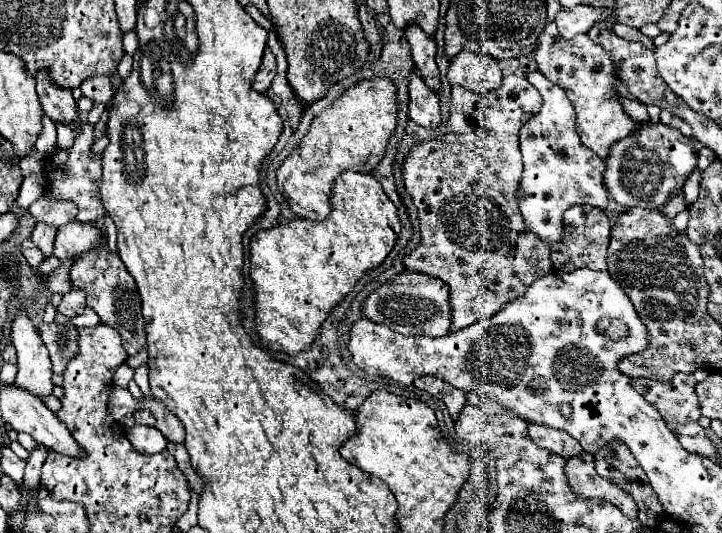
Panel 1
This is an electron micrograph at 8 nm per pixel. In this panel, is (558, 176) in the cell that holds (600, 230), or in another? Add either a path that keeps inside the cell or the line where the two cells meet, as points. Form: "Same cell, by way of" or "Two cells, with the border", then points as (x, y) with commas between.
Two cells, with the border (551, 246), (563, 239), (563, 216), (570, 207), (577, 204), (586, 204), (597, 207), (599, 210), (605, 210)

